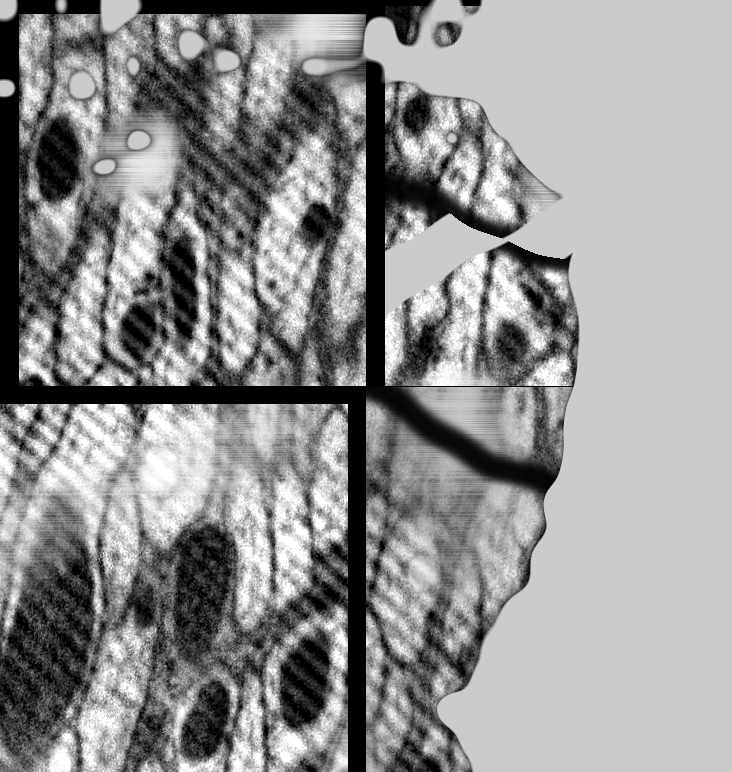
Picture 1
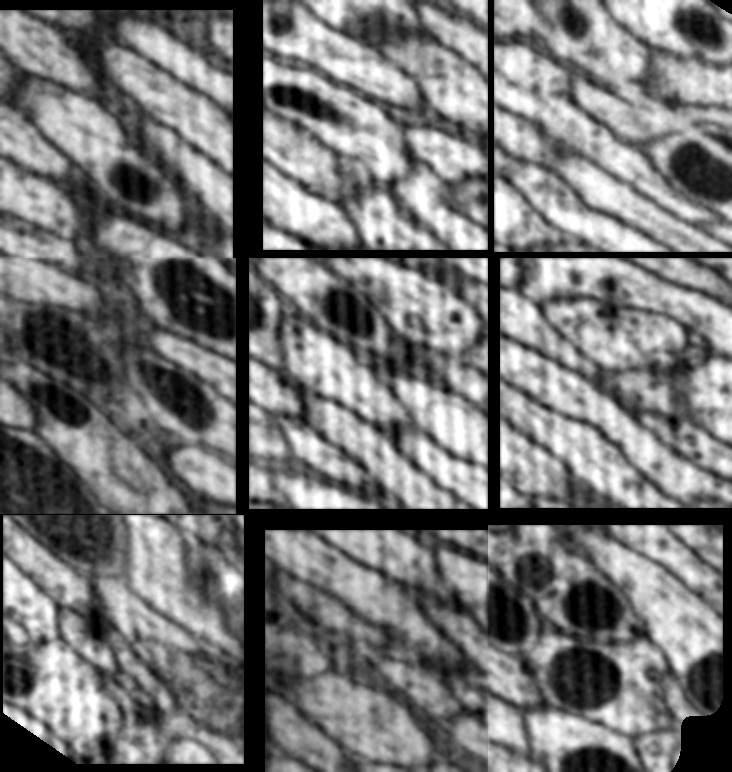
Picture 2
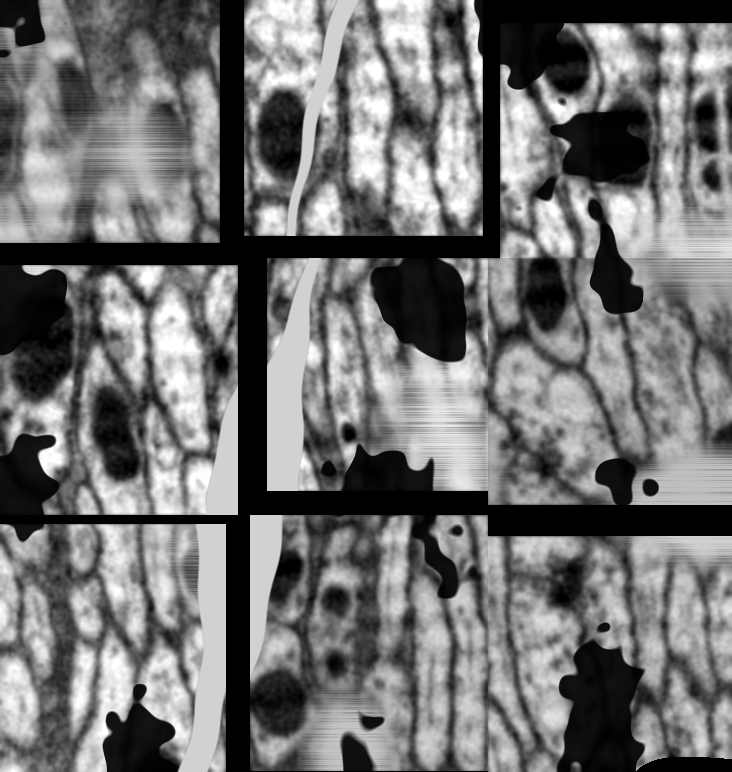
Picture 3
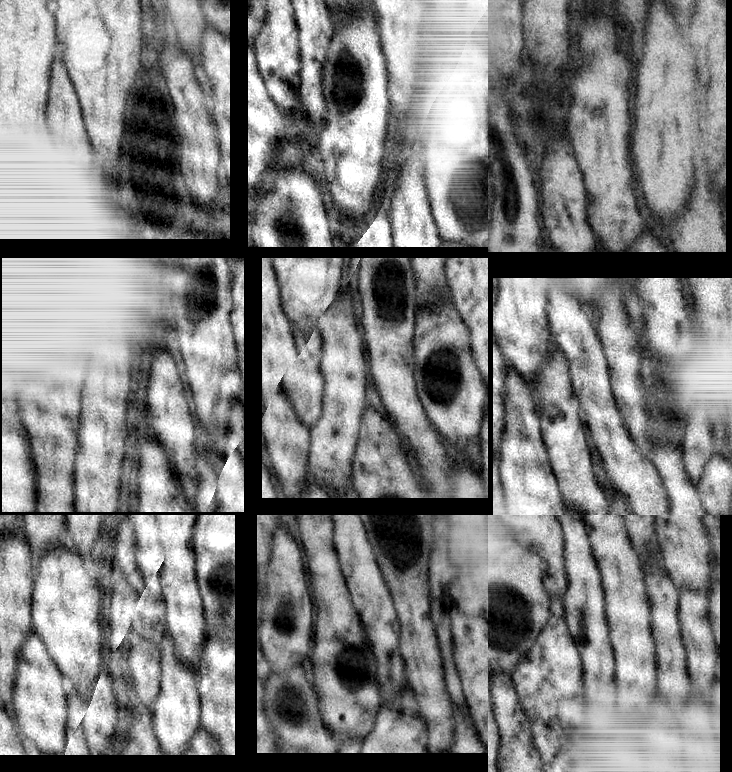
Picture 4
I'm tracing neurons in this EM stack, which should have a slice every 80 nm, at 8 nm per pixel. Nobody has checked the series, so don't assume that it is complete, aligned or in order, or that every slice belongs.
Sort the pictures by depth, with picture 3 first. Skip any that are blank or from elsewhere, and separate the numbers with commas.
3, 2, 1, 4

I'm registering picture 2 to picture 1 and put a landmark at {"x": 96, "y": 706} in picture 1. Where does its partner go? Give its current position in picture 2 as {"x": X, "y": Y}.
{"x": 121, "y": 490}

